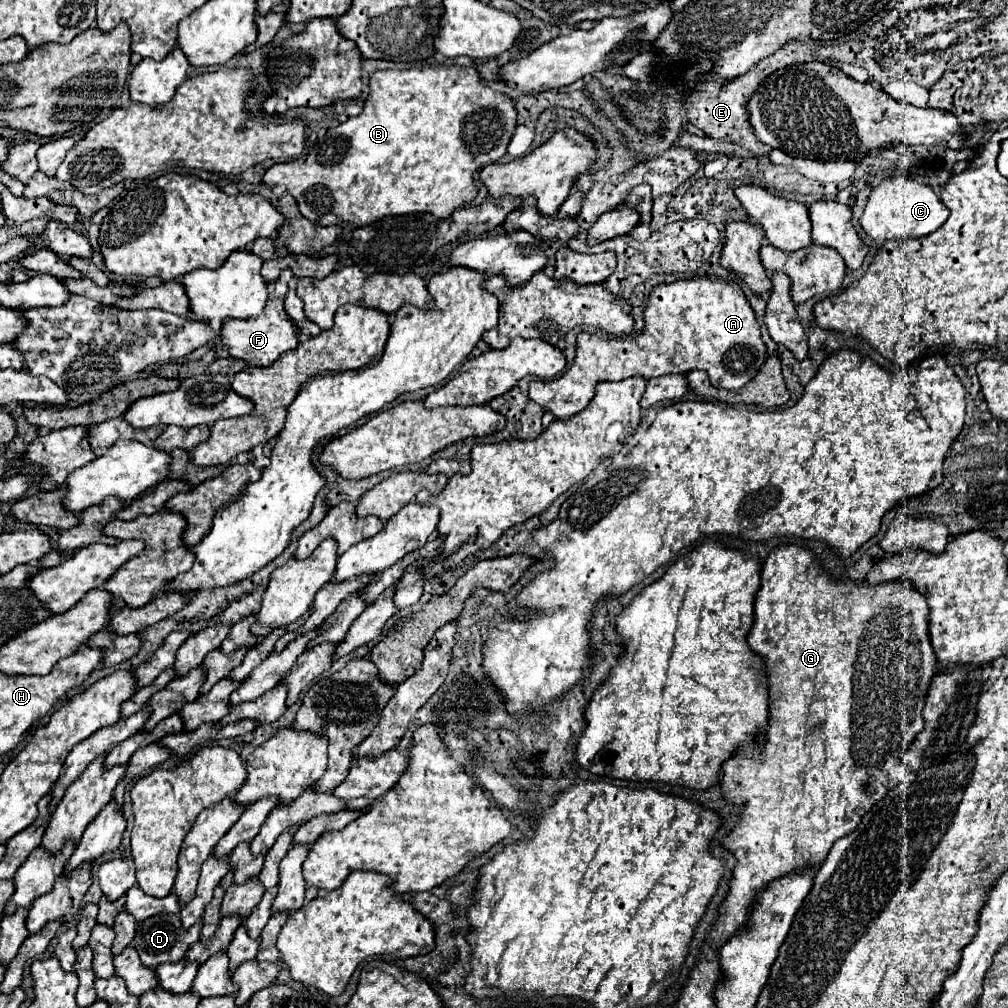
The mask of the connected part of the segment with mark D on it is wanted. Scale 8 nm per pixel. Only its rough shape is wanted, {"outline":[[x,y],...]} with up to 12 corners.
{"outline":[[179,914],[139,922],[131,946],[147,968],[179,962],[199,936]]}

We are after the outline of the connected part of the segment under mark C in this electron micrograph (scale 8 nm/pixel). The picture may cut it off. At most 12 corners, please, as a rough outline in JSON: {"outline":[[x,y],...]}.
{"outline":[[893,176],[873,188],[861,226],[879,244],[921,238],[949,210],[931,186]]}

